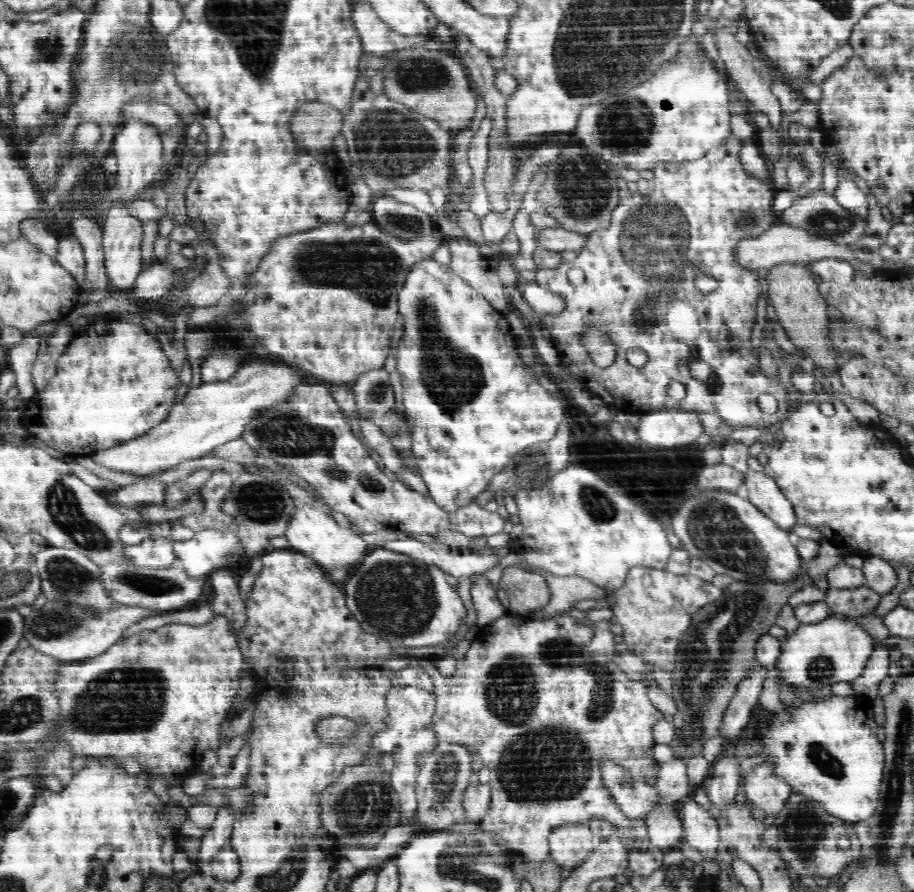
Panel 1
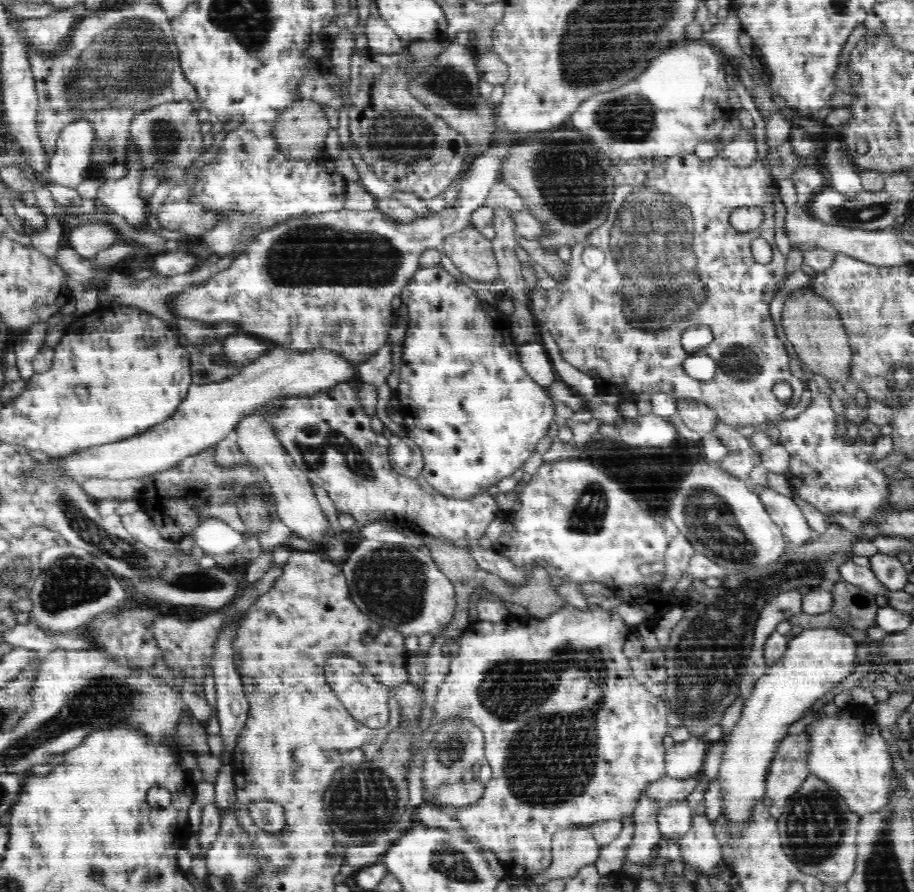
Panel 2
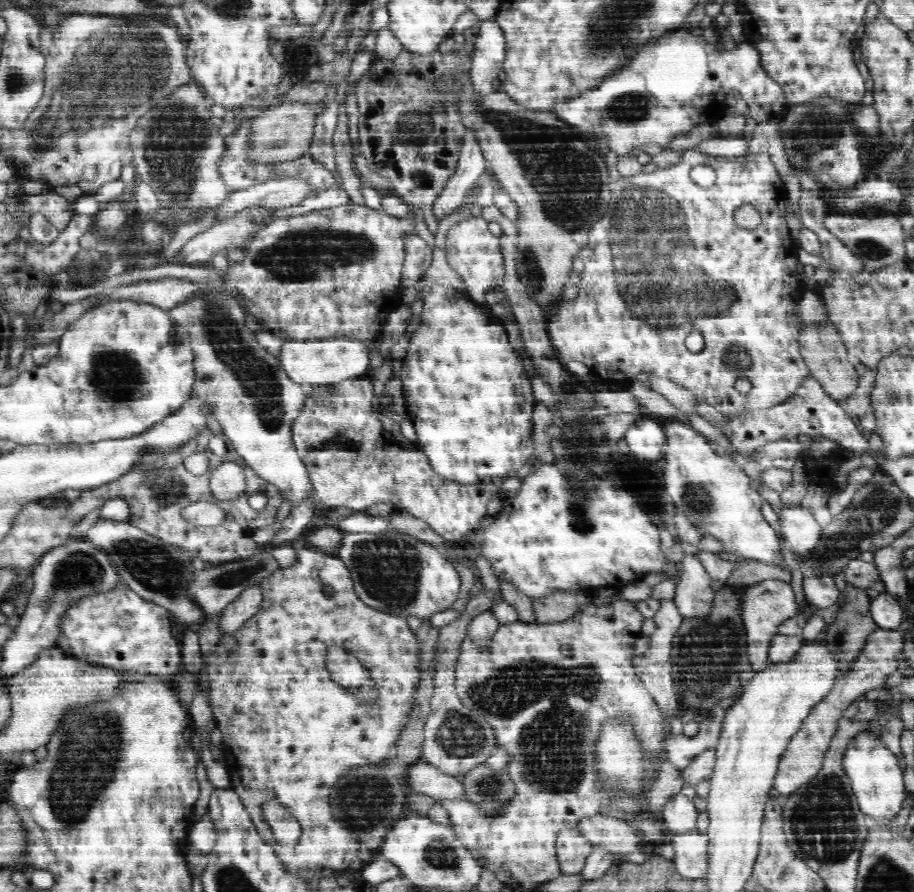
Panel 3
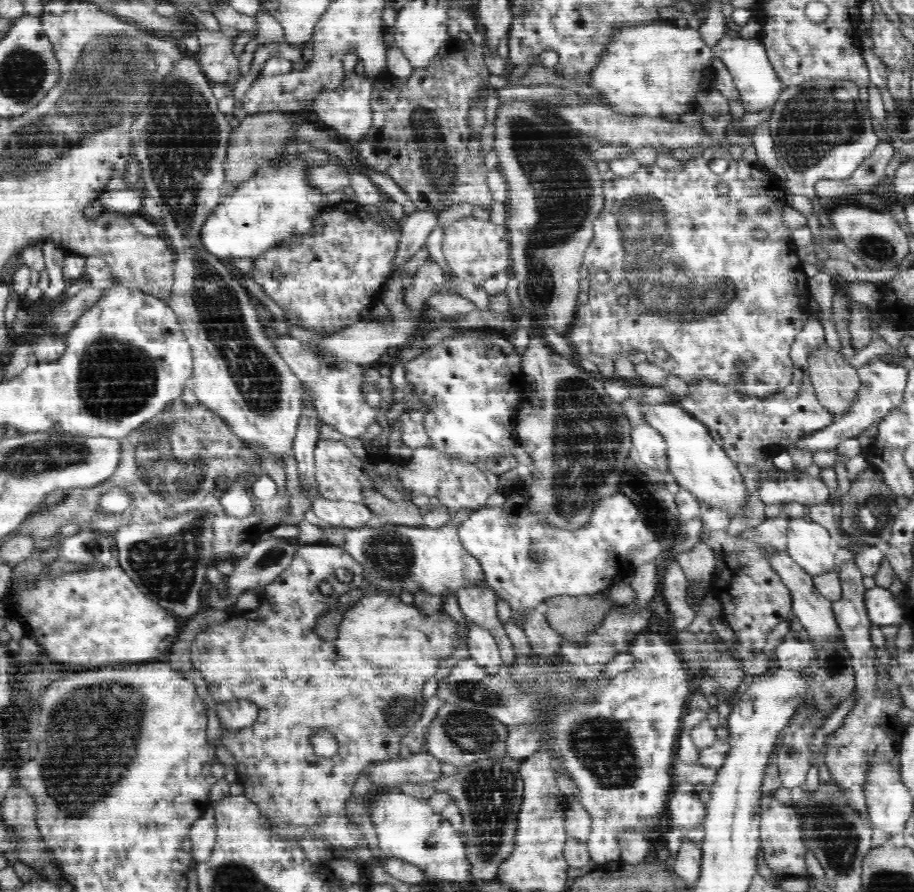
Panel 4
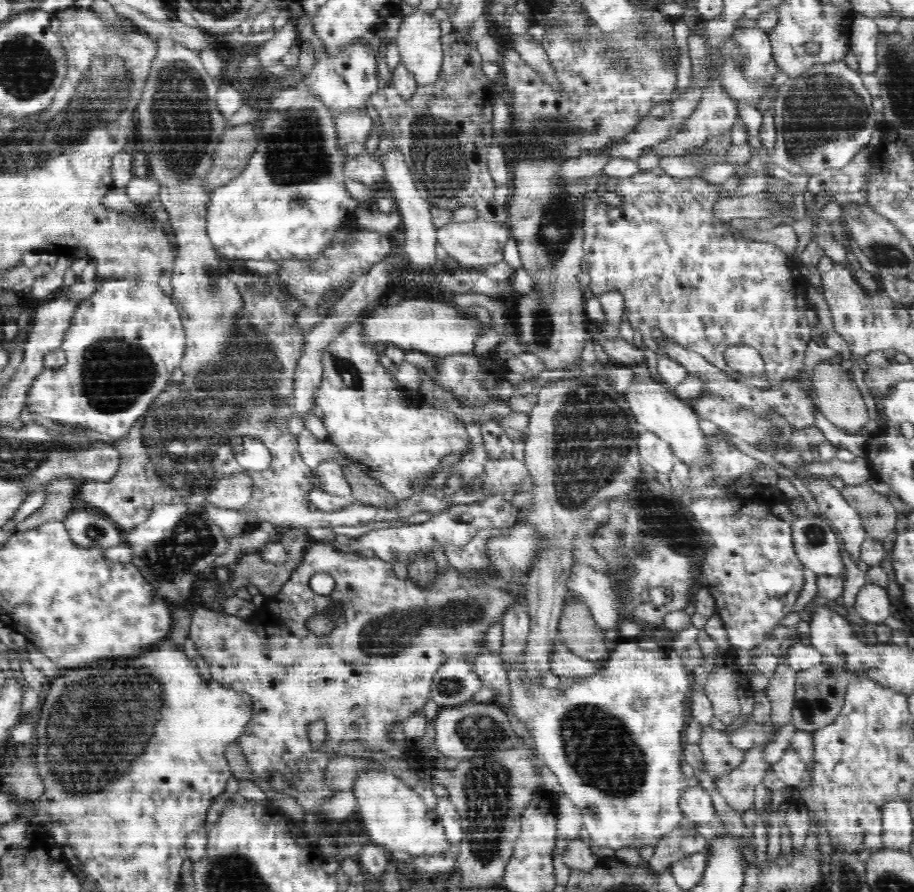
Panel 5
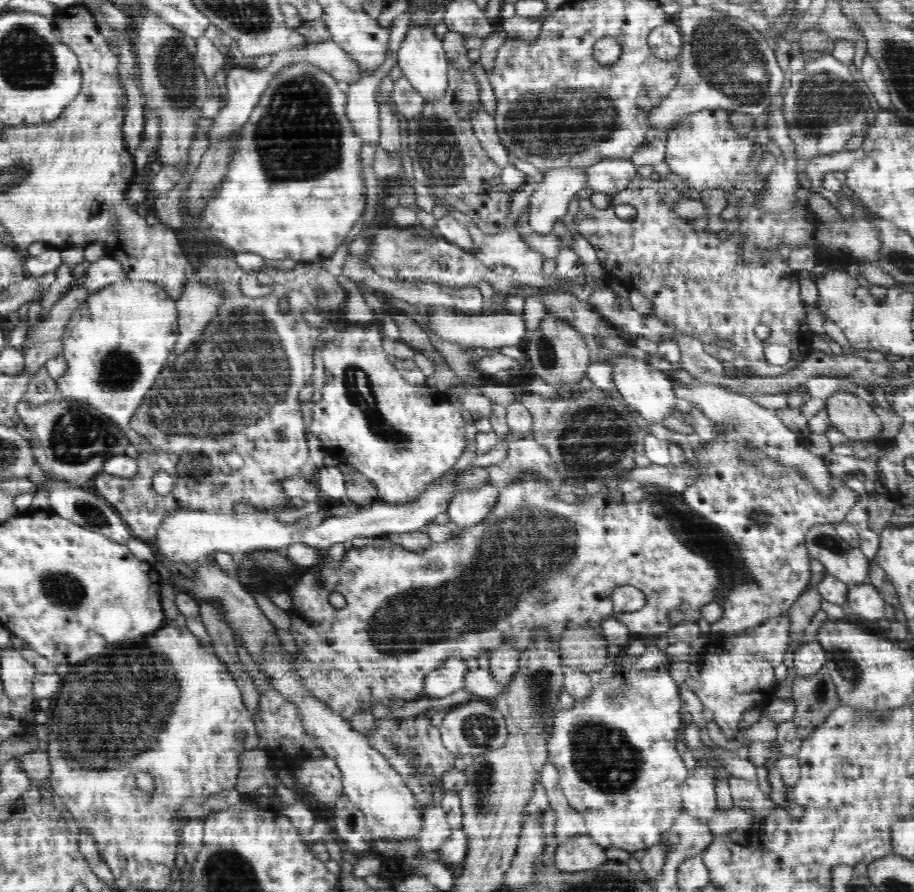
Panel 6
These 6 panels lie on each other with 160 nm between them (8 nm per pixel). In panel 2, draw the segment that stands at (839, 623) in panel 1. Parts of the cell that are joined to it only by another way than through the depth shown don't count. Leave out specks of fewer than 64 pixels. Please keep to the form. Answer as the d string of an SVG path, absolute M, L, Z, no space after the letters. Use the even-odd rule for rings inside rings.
M831 628L803 629L802 632L789 639L786 652L780 660L770 665L766 675L754 682L741 710L742 718L736 724L730 738L726 740L726 752L724 752L724 760L720 766L720 779L722 779L722 789L724 789L723 819L727 824L729 838L740 838L742 832L748 830L750 821L753 820L755 807L762 803L766 794L769 766L776 756L781 744L780 740L786 736L788 724L796 722L806 712L806 708L810 708L822 694L830 691L834 684L851 676L856 669L856 656L858 656L858 643L848 633Z

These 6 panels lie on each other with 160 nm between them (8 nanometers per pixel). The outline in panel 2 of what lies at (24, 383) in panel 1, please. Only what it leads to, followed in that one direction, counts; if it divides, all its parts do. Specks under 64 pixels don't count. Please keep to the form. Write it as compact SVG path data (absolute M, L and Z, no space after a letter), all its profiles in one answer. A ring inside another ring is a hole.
M38 322L34 327L28 328L23 338L13 345L16 364L22 380L28 380L35 374L32 369L32 360L34 356L42 350L44 338L46 338L49 329L47 322Z

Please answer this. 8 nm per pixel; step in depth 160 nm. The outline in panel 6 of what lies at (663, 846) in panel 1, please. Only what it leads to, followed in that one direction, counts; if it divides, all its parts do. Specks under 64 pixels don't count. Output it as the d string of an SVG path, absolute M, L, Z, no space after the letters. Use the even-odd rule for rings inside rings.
M696 766L696 772L688 776L681 786L681 799L684 810L690 815L704 820L715 816L717 809L717 796L714 796L714 776L708 768Z

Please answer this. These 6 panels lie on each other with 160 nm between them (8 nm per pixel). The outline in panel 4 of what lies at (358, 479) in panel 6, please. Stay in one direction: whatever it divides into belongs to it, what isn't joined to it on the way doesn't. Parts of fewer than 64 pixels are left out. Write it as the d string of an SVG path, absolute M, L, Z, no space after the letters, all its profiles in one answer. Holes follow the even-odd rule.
M373 488L362 490L364 502L378 515L382 527L387 524L422 526L423 513L412 501L391 501Z

